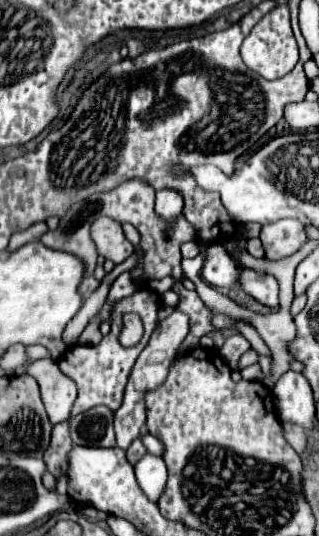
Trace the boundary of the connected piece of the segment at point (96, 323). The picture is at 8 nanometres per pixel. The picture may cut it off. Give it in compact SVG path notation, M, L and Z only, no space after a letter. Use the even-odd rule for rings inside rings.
M96 315L94 319L90 319L88 327L86 327L86 329L84 329L84 333L80 335L78 345L98 345L98 343L102 341L102 335L100 335L98 327L100 327L100 317Z

